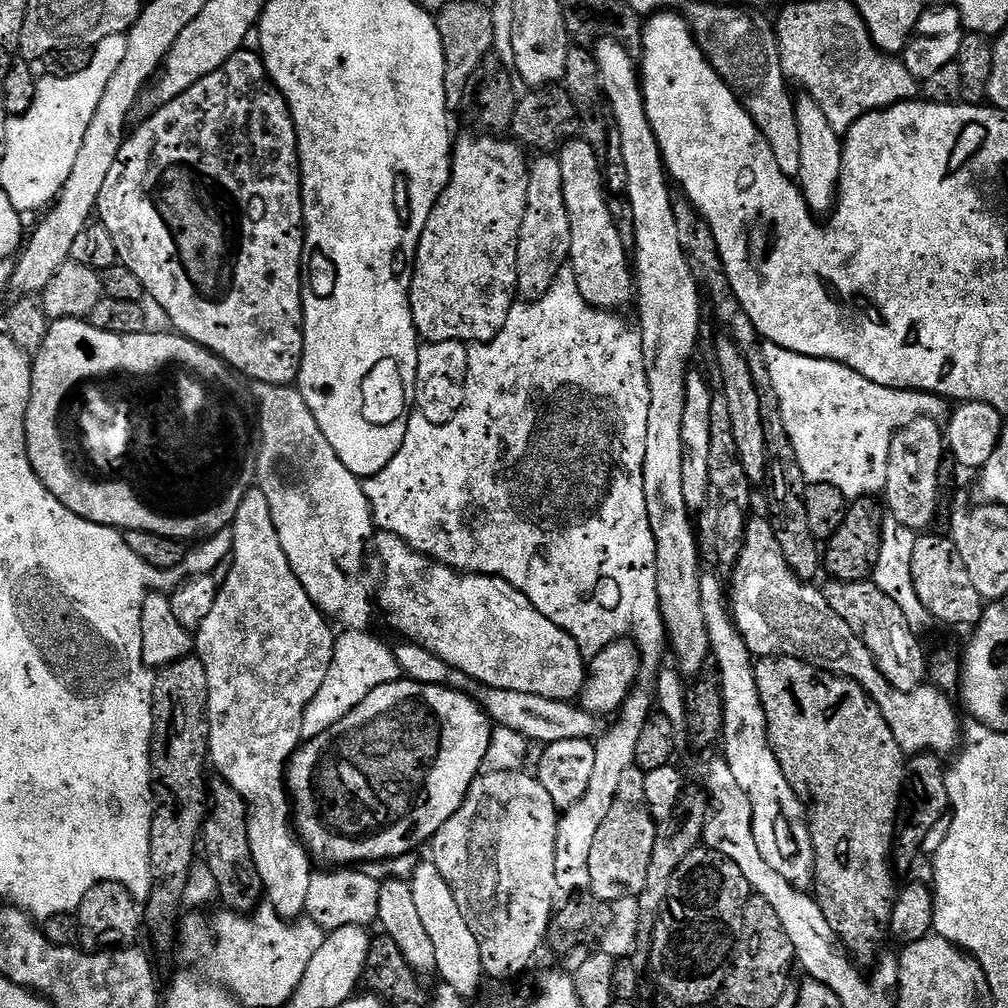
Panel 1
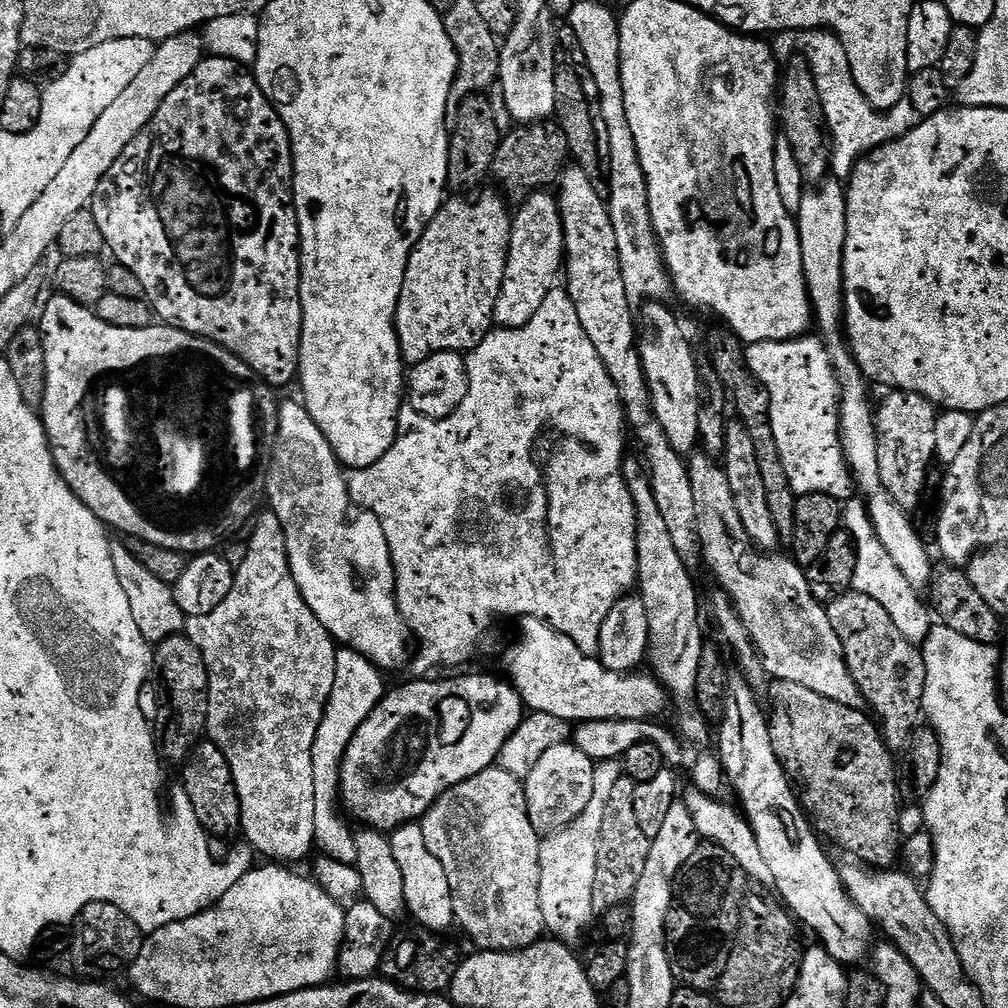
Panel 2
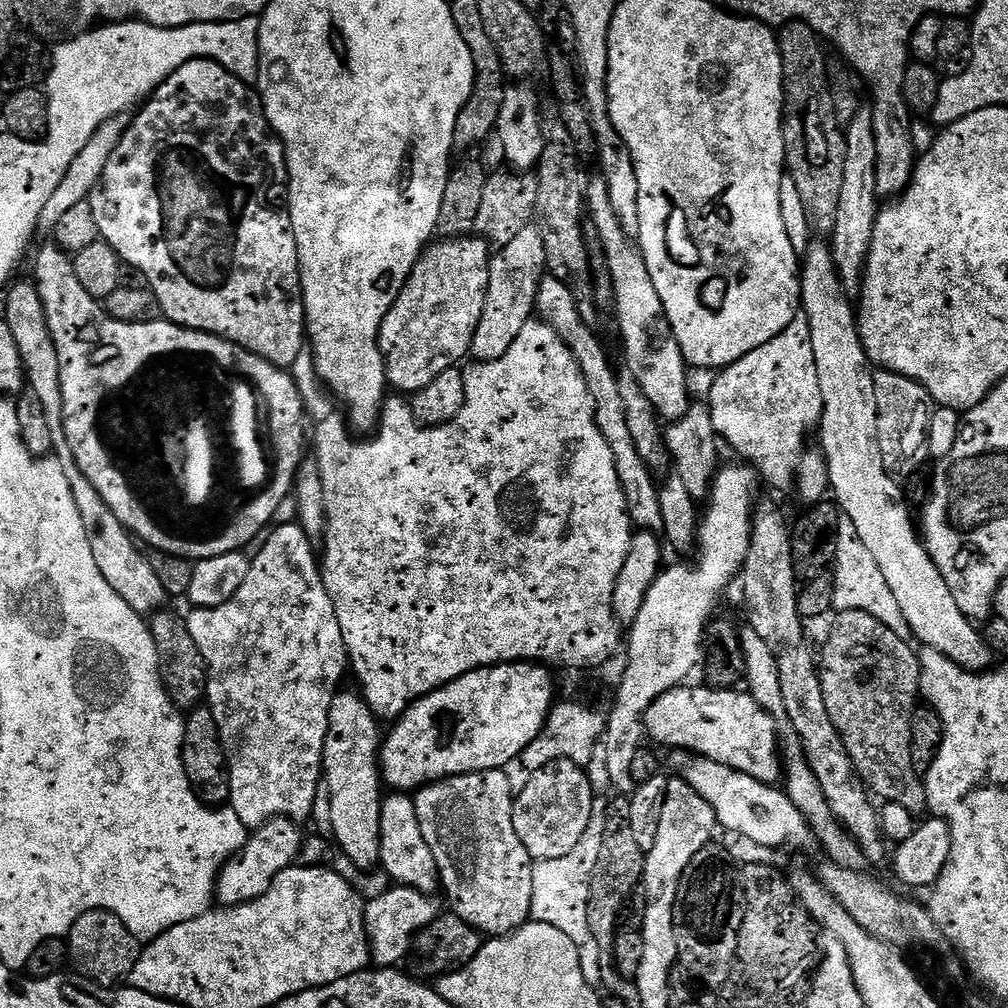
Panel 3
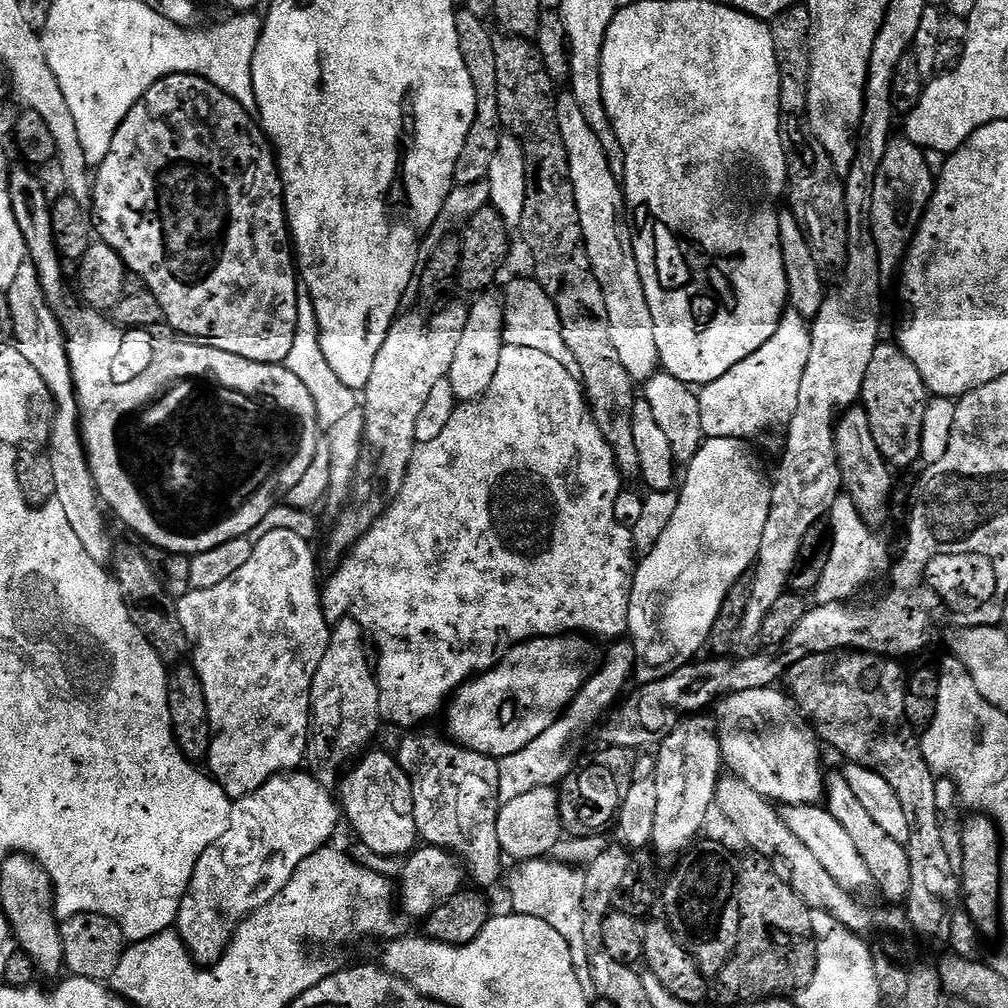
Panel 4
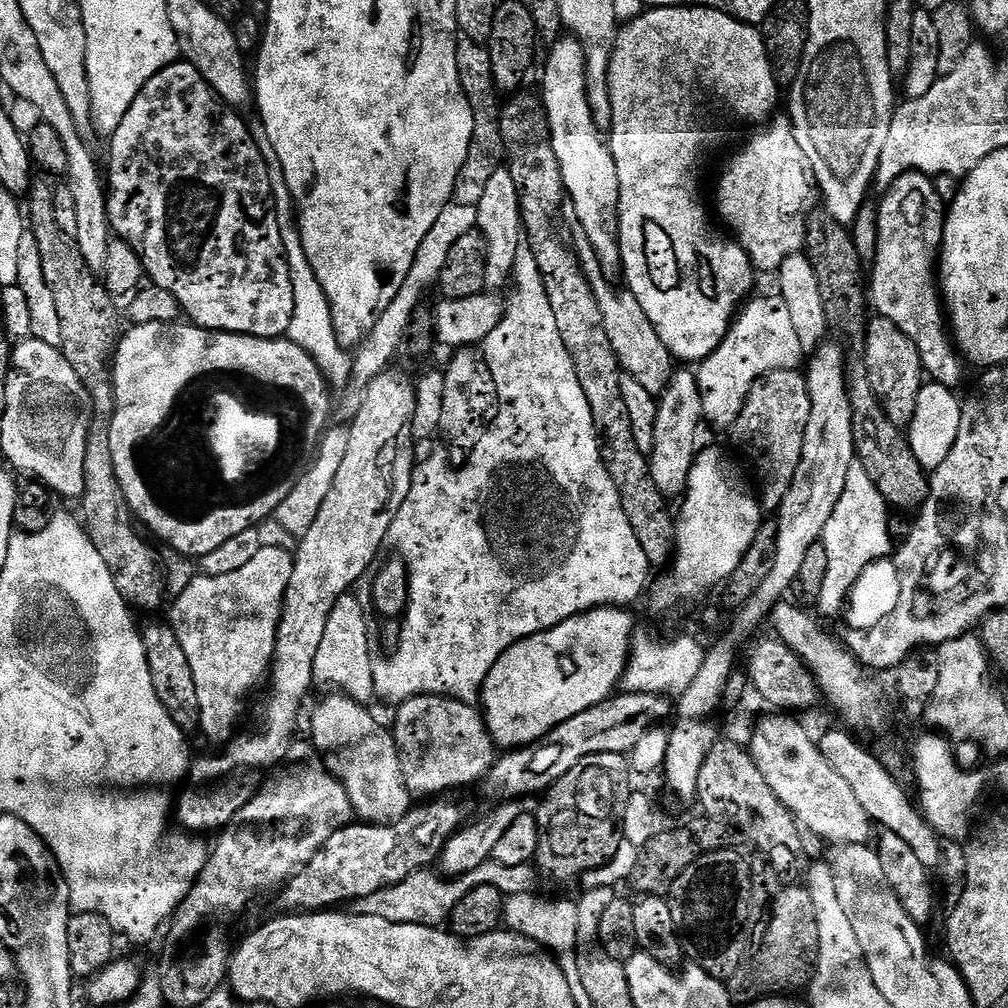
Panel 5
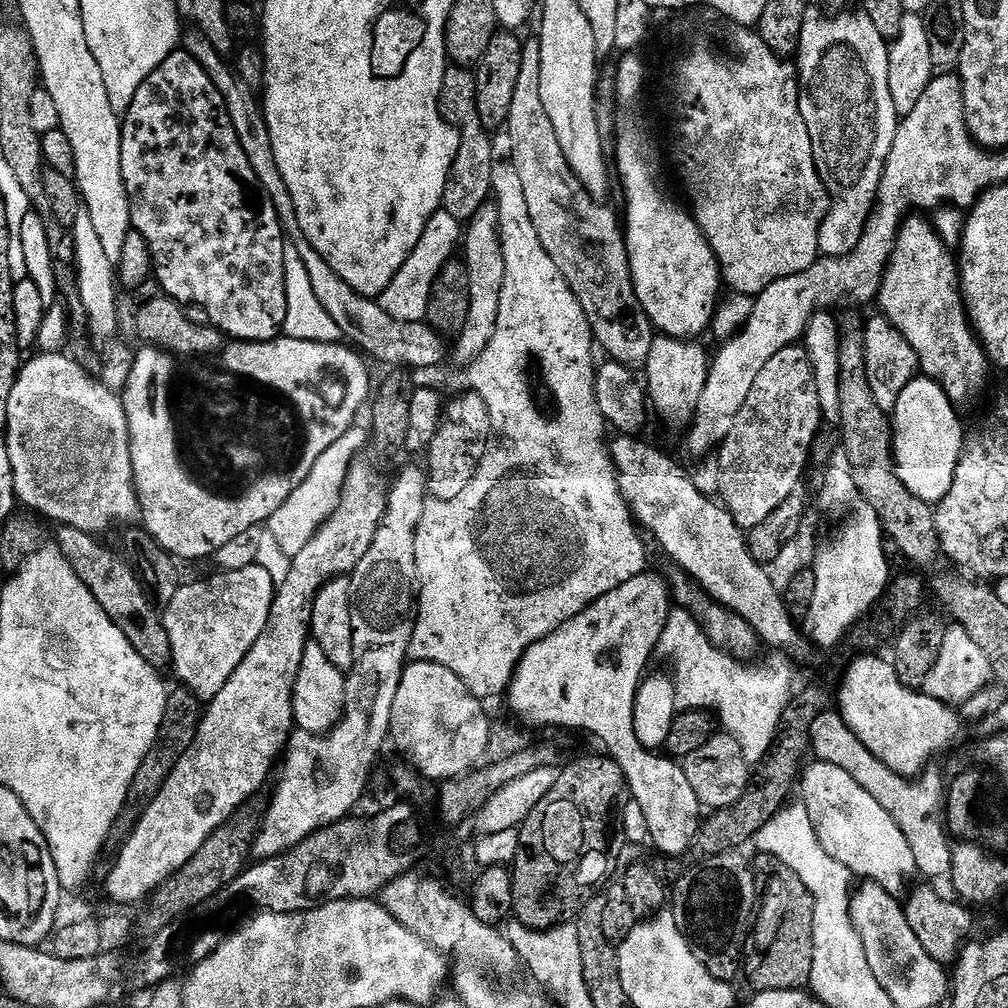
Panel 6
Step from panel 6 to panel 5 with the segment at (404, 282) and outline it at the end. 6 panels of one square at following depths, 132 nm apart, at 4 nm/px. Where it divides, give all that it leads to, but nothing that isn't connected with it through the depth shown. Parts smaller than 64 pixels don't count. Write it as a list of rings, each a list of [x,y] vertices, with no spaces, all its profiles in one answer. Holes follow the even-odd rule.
[[[450,202],[442,210],[442,214],[438,214],[438,222],[434,222],[430,234],[426,234],[426,238],[421,242],[418,254],[414,258],[414,266],[410,270],[410,274],[406,274],[406,282],[402,282],[402,290],[398,290],[398,294],[394,294],[394,302],[390,302],[390,306],[386,306],[386,314],[382,314],[382,318],[374,326],[368,339],[360,345],[355,353],[354,360],[357,365],[384,364],[380,366],[388,366],[391,365],[388,363],[392,359],[397,359],[402,334],[408,323],[412,321],[412,315],[416,313],[416,309],[425,303],[424,295],[431,288],[433,291],[437,287],[442,274],[442,266],[446,266],[446,257],[450,254],[454,242],[458,242],[458,238],[462,238],[462,234],[473,231],[475,228],[475,204]]]

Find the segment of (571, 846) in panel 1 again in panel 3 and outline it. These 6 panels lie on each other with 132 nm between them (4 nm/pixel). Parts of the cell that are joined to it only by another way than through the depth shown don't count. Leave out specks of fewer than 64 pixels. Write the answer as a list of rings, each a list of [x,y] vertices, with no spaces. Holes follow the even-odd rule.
[[[593,797],[590,823],[577,845],[562,858],[537,861],[533,865],[531,876],[531,919],[535,923],[554,926],[574,942],[579,950],[583,978],[588,985],[595,988],[601,985],[602,952],[598,948],[592,929],[588,926],[590,915],[587,912],[587,903],[591,892],[591,874],[602,851],[607,820],[605,812],[608,804],[607,797]]]

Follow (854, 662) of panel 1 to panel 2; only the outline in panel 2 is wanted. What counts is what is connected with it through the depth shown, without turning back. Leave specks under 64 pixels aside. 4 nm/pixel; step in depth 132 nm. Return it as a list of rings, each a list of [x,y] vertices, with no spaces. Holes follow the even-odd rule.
[[[703,450],[697,451],[687,457],[686,467],[690,487],[694,493],[694,518],[703,563],[712,567],[717,582],[724,587],[721,588],[723,595],[727,596],[736,607],[736,613],[742,618],[767,675],[775,680],[797,682],[800,686],[816,694],[822,694],[824,698],[830,698],[840,705],[861,707],[864,702],[862,693],[848,672],[842,642],[834,626],[830,626],[827,607],[816,601],[814,594],[810,594],[805,569],[787,555],[767,560],[764,557],[767,555],[762,554],[761,549],[752,543],[752,539],[742,526],[742,518],[738,518],[738,506],[734,506],[734,494],[730,494],[730,482],[726,482],[723,467],[713,457]]]

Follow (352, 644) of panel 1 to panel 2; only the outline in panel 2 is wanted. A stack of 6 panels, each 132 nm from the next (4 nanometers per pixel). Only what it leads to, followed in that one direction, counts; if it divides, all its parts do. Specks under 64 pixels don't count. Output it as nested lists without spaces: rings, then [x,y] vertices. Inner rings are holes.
[[[341,647],[336,654],[334,690],[330,690],[330,698],[324,711],[324,717],[318,726],[318,738],[314,738],[314,754],[312,757],[314,758],[314,794],[318,797],[318,848],[325,857],[350,865],[355,865],[358,858],[358,850],[356,835],[353,829],[348,829],[349,821],[342,815],[342,805],[340,803],[340,763],[344,761],[344,755],[354,738],[354,734],[358,730],[358,726],[362,726],[362,722],[366,722],[366,718],[370,718],[370,714],[379,706],[381,700],[384,699],[386,695],[384,676],[385,673],[377,668],[372,661],[366,659],[365,656],[358,654],[353,648]]]

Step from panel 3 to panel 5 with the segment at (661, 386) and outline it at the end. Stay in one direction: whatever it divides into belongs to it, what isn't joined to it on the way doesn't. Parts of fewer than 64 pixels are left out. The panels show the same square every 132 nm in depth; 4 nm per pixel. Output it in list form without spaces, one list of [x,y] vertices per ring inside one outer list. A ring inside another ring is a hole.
[[[571,34],[561,35],[560,39],[555,44],[547,49],[548,61],[544,64],[544,92],[542,91],[542,103],[544,106],[544,113],[548,115],[548,129],[552,132],[552,145],[554,152],[558,154],[558,162],[562,170],[562,178],[564,179],[564,191],[570,197],[570,204],[572,200],[572,208],[576,211],[576,220],[584,227],[582,232],[583,239],[590,242],[590,246],[594,250],[594,254],[598,258],[598,262],[602,266],[604,275],[609,278],[616,278],[621,275],[622,265],[620,263],[620,191],[618,190],[618,170],[614,166],[614,158],[612,157],[612,149],[609,141],[606,139],[605,133],[594,122],[594,114],[590,114],[590,102],[586,102],[586,58],[582,46],[576,40],[575,36]]]

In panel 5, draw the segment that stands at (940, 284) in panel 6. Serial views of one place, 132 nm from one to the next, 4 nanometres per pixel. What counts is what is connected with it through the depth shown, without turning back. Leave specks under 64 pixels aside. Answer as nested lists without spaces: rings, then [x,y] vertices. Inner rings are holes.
[[[911,170],[901,171],[900,177],[895,180],[889,188],[883,193],[884,196],[878,203],[876,208],[876,259],[870,264],[870,279],[867,281],[868,299],[871,307],[874,309],[876,316],[886,318],[890,322],[894,322],[894,326],[898,326],[898,330],[902,330],[902,334],[906,334],[906,338],[910,338],[910,342],[914,342],[914,350],[918,350],[918,358],[920,359],[920,367],[924,369],[927,379],[934,384],[941,384],[946,388],[953,390],[959,389],[959,384],[964,380],[965,361],[962,359],[955,343],[950,339],[950,328],[946,323],[946,309],[942,303],[940,289],[938,287],[938,261],[940,258],[940,243],[944,237],[944,217],[946,215],[946,204],[941,200],[936,182],[933,177],[927,176],[925,172],[913,172]]]

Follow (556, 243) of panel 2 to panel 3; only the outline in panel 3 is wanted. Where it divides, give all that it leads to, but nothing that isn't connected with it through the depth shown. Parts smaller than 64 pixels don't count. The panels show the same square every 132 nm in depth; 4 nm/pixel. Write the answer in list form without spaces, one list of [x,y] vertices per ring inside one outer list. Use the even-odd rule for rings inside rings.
[[[529,226],[522,230],[522,234],[515,236],[497,252],[500,253],[491,257],[488,266],[490,282],[486,290],[486,306],[472,339],[471,355],[480,362],[497,360],[510,350],[518,334],[522,334],[522,326],[533,319],[540,280],[546,275],[546,246],[539,227]]]

